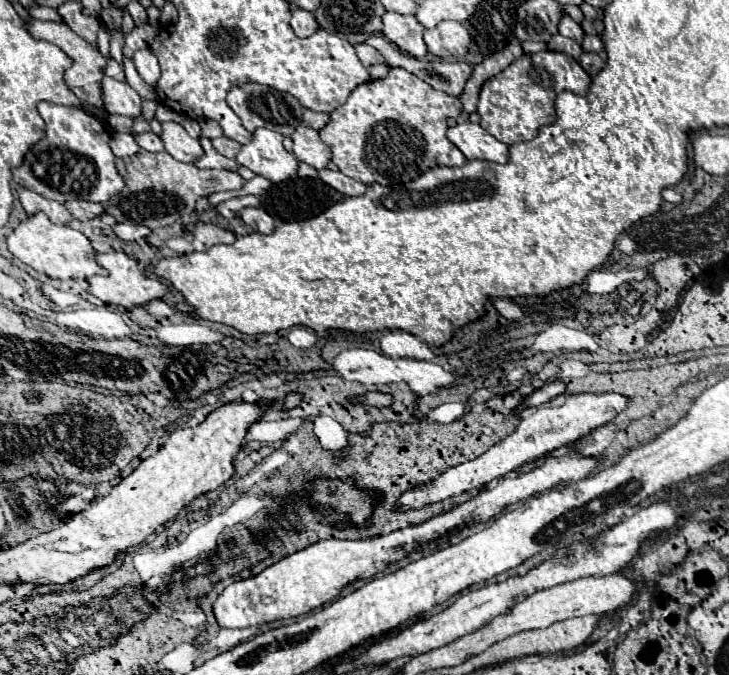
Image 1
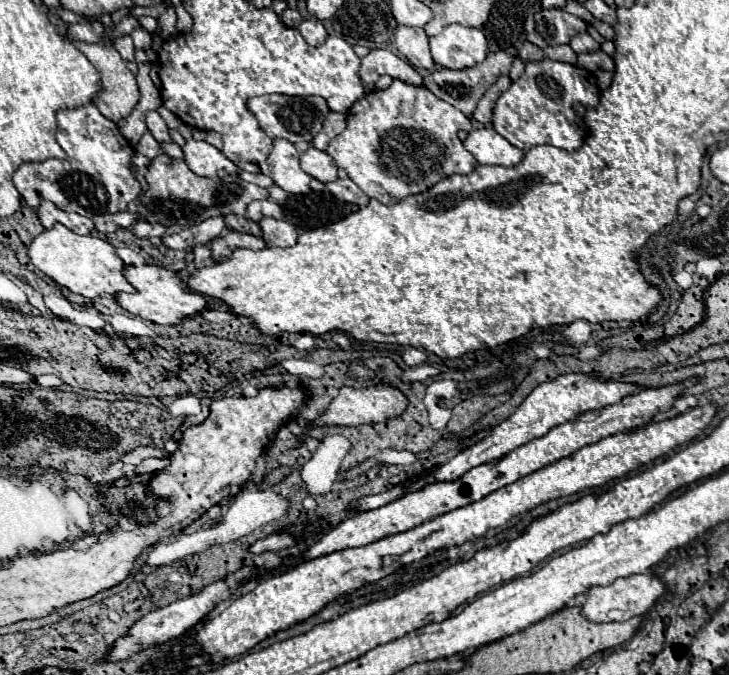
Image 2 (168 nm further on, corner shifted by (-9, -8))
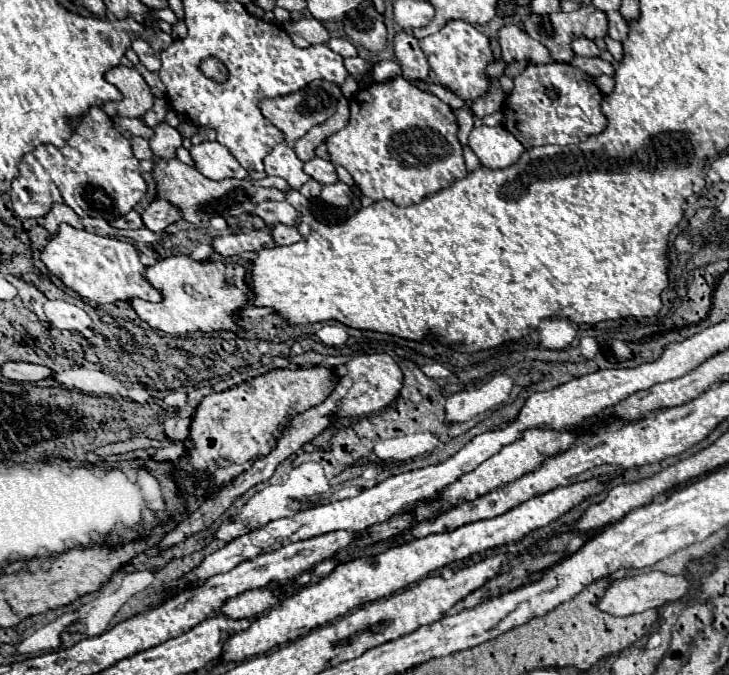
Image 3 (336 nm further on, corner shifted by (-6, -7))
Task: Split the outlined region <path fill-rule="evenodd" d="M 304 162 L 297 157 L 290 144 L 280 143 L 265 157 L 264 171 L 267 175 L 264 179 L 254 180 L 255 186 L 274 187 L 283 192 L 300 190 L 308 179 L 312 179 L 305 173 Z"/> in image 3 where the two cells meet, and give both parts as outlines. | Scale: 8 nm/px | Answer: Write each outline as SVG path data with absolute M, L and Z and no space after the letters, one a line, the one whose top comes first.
M280 143L265 157L264 171L268 176L278 176L285 179L292 190L300 190L308 179L312 179L305 173L304 162L297 157L290 144Z
M266 176L264 179L261 180L254 180L252 181L255 186L259 187L274 187L276 189L280 189L280 191L283 192L289 192L292 191L291 186L289 186L289 183L285 181L285 179L282 179L278 176Z

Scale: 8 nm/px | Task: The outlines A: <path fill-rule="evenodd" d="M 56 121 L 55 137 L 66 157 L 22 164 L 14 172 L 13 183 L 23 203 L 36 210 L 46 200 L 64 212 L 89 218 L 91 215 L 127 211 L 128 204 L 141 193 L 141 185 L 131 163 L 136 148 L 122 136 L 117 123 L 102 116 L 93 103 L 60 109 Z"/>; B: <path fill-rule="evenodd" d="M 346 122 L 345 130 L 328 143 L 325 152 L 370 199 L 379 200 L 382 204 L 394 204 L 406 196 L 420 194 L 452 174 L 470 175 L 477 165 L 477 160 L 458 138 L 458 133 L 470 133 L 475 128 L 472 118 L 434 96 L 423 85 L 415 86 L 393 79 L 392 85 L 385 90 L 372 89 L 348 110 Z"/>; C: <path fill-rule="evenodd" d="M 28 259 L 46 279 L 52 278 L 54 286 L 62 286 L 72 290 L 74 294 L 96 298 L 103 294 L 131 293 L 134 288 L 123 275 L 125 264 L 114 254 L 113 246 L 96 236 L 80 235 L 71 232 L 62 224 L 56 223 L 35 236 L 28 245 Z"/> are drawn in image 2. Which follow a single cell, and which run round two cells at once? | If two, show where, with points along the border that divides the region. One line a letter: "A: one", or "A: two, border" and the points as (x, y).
A: one
B: one
C: one

